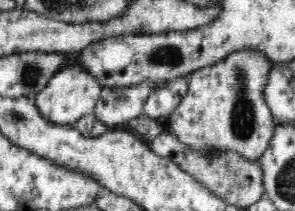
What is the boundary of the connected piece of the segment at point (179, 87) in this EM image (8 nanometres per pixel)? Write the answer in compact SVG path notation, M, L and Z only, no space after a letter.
M181 78L169 85L159 87L148 95L143 108L143 115L148 118L168 116L187 93L188 83Z

